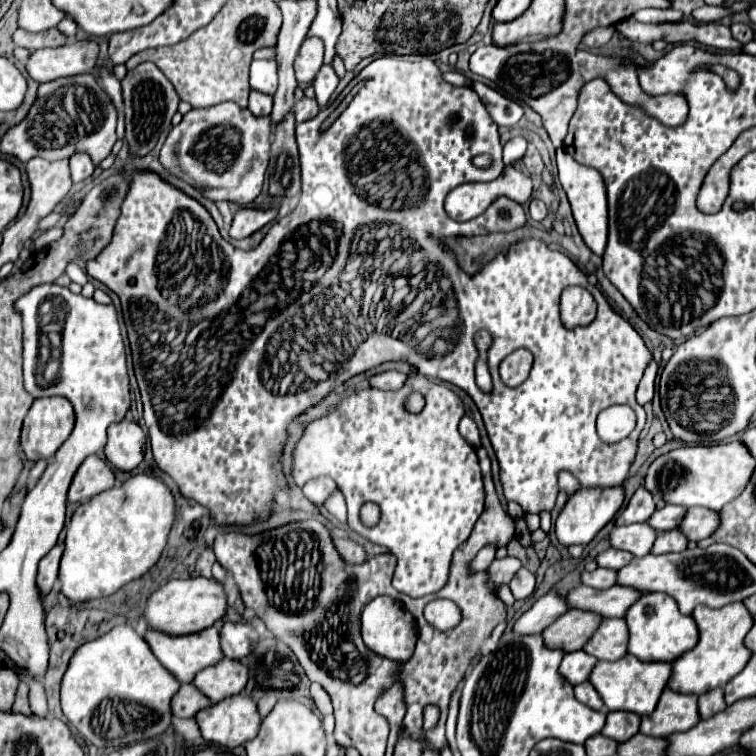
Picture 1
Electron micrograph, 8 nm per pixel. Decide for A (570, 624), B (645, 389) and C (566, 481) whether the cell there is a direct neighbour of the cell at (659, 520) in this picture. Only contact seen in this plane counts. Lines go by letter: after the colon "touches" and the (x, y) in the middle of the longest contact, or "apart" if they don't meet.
A: apart
B: apart
C: apart

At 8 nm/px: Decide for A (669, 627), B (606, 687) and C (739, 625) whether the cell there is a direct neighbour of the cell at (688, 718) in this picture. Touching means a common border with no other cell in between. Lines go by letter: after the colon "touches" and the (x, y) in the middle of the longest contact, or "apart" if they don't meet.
A: apart
B: touches (655, 706)
C: touches (681, 692)

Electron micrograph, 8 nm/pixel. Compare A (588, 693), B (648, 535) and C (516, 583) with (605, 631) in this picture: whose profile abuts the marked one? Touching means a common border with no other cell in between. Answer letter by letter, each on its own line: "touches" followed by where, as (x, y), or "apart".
A: apart
B: apart
C: apart

